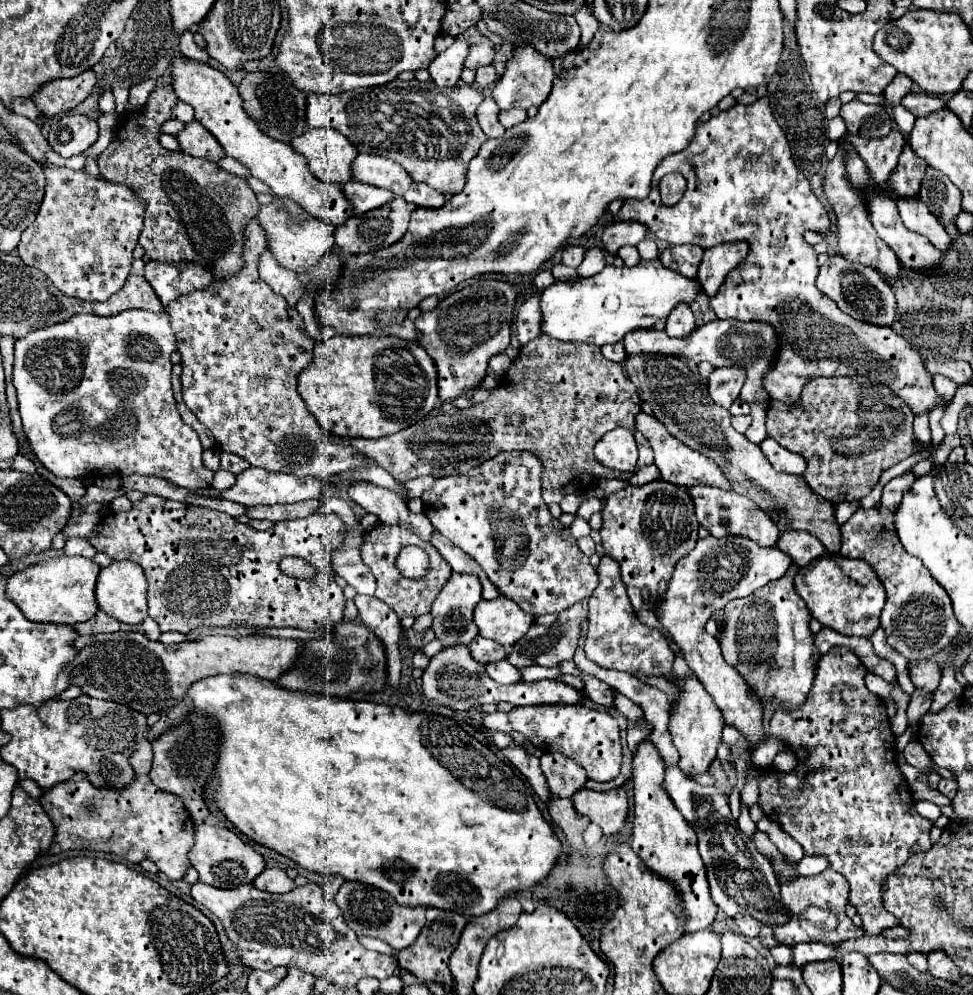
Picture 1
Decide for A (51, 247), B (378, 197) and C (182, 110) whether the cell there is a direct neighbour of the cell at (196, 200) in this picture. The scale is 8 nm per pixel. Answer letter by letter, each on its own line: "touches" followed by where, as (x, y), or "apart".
A: touches (136, 197)
B: apart
C: touches (171, 107)

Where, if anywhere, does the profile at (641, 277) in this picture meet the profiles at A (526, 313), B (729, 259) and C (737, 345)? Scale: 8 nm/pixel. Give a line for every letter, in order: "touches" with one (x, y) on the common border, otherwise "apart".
A: touches (540, 313)
B: touches (700, 283)
C: touches (636, 330)

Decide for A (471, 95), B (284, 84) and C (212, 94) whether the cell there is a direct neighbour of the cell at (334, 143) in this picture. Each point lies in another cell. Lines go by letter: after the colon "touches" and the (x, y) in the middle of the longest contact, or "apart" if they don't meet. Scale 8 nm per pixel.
A: touches (339, 132)
B: touches (298, 136)
C: touches (309, 167)

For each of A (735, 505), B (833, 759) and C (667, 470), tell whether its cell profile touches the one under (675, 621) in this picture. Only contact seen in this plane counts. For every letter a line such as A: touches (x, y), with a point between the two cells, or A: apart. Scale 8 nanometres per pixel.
A: touches (742, 536)
B: touches (777, 738)
C: apart

